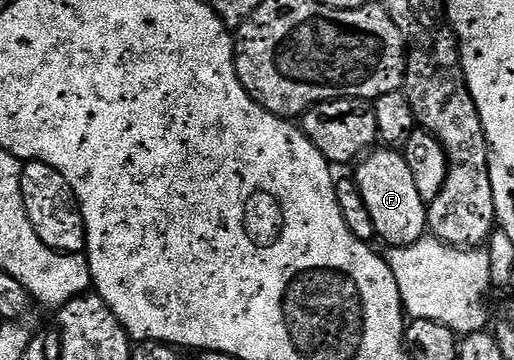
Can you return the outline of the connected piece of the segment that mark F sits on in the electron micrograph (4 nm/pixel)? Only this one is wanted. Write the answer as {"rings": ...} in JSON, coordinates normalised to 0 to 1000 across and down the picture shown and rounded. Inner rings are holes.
{"rings":[[[735,411],[714,425],[695,453],[693,469],[700,544],[708,544],[708,567],[716,567],[716,589],[724,597],[724,622],[732,622],[735,661],[751,669],[753,686],[800,683],[815,672],[833,639],[833,572],[817,556],[817,533],[809,533],[809,508],[802,500],[802,475],[788,436],[772,417]]]}

